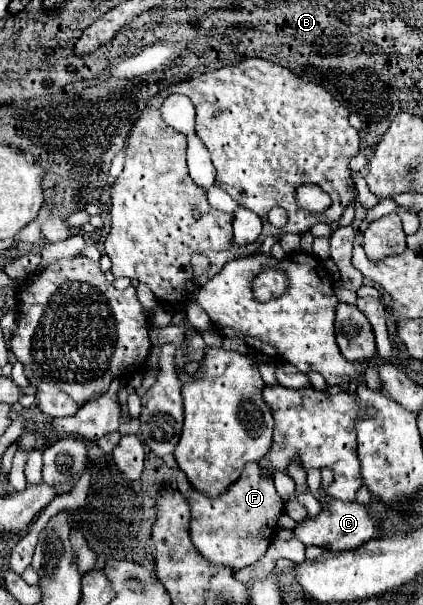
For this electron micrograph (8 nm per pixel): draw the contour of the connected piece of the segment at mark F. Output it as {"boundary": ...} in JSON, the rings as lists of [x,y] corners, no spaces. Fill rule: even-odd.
{"boundary":[[[247,463],[241,477],[217,497],[209,497],[191,489],[187,497],[191,505],[191,541],[195,549],[211,563],[243,569],[257,563],[277,531],[277,519],[283,513],[281,497],[275,491],[269,473],[259,463]]]}

